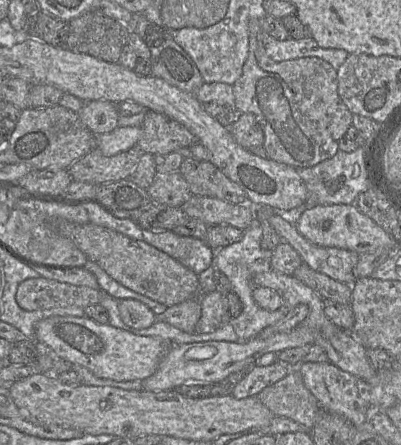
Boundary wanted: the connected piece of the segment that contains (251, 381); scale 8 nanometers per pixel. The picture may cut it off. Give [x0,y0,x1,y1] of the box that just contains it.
[232,361,291,399]

